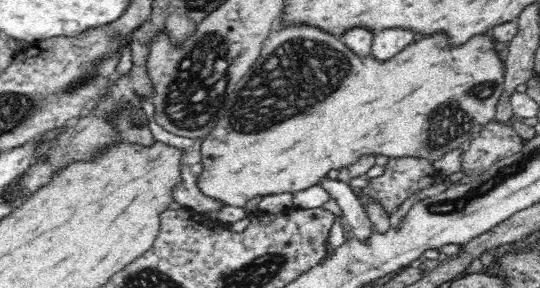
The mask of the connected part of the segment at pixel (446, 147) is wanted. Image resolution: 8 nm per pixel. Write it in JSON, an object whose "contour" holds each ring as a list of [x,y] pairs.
{"contour":[[[289,25],[281,27],[279,31],[273,31],[263,49],[259,59],[251,65],[249,73],[245,73],[241,85],[237,85],[229,93],[229,105],[225,107],[227,113],[217,121],[212,130],[203,137],[200,153],[202,154],[203,171],[198,178],[198,188],[203,194],[233,207],[245,208],[247,201],[261,195],[273,195],[282,193],[297,193],[303,189],[309,189],[315,185],[320,185],[321,180],[327,177],[330,170],[340,171],[343,167],[353,165],[365,155],[384,155],[387,158],[399,159],[399,157],[417,157],[418,159],[429,159],[435,162],[458,148],[464,148],[478,133],[494,119],[496,105],[504,89],[505,64],[499,58],[499,52],[493,47],[493,37],[483,33],[473,37],[471,41],[449,47],[445,33],[433,33],[429,37],[423,37],[421,41],[413,41],[403,49],[401,53],[393,55],[385,61],[377,60],[375,56],[368,55],[365,57],[355,55],[345,47],[337,37],[331,33],[325,33],[317,27],[311,25]]]}

